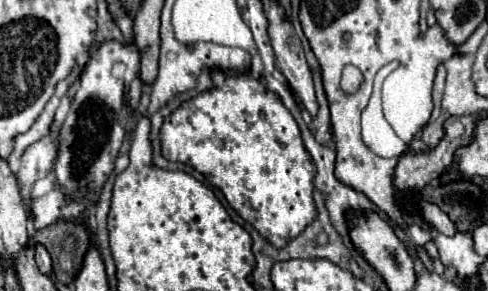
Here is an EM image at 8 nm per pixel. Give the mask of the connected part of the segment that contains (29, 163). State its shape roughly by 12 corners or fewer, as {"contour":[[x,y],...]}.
{"contour":[[50,136],[32,144],[16,178],[24,202],[38,178],[52,170],[56,146]]}

